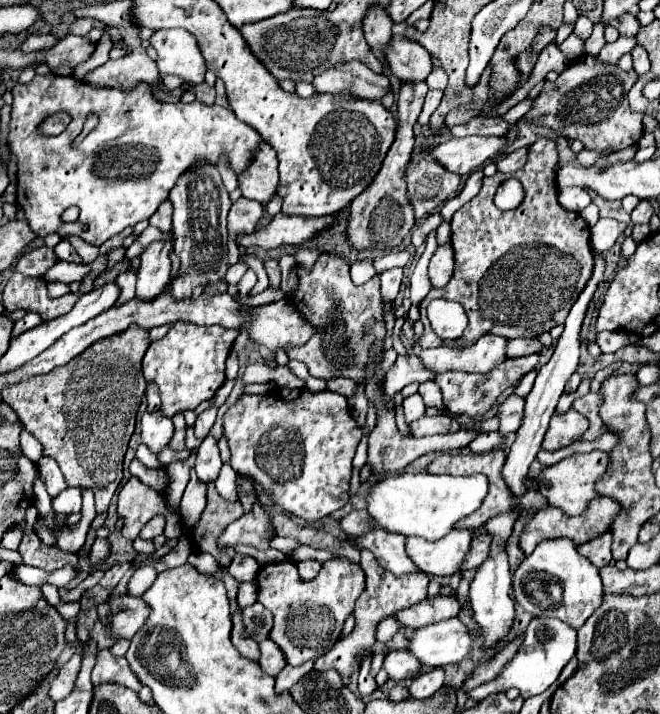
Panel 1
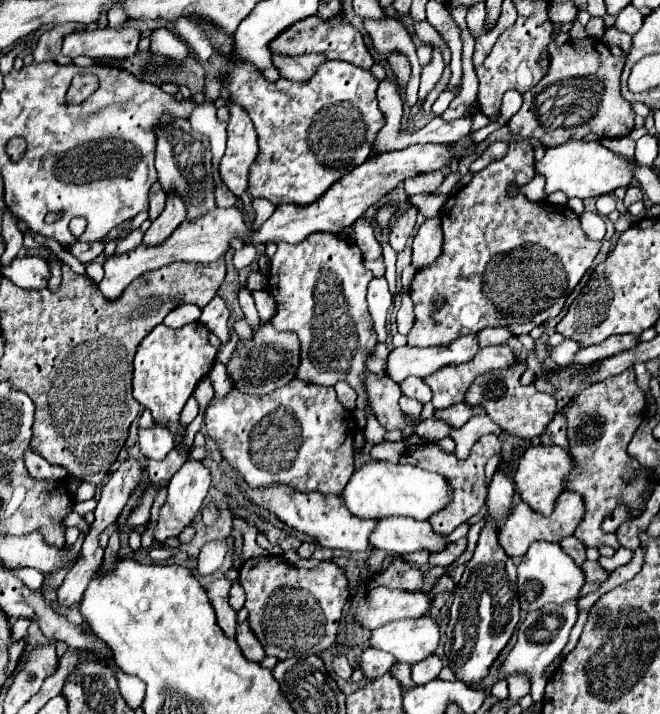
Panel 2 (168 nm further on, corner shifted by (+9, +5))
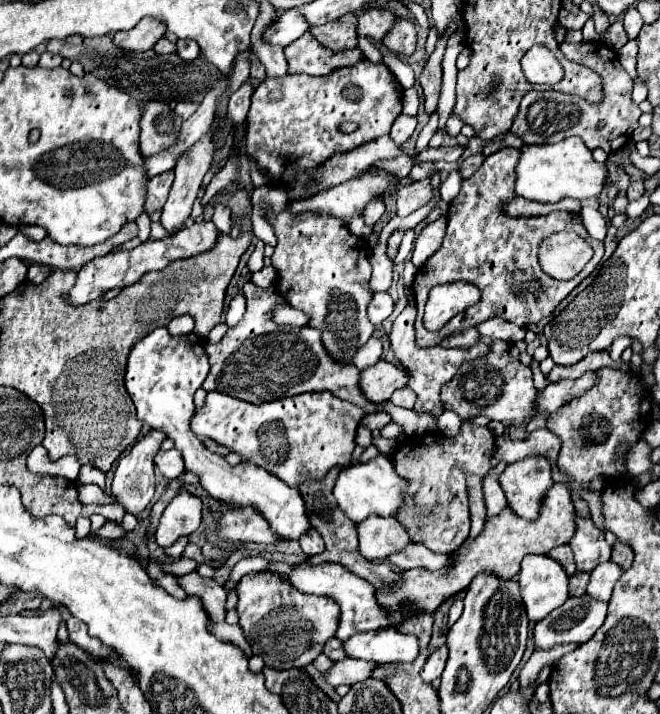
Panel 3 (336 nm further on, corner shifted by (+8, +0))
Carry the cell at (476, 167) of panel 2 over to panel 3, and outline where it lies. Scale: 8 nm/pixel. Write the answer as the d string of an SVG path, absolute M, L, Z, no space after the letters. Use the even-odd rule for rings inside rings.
M470 155L468 159L464 159L464 161L460 163L460 167L458 167L460 175L462 175L464 179L472 177L472 175L480 169L480 165L482 165L482 161L484 161L484 159L486 159L486 157L482 157L482 155Z

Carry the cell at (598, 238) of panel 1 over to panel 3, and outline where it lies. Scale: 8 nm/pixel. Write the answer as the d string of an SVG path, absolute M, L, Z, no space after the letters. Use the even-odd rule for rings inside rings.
M582 207L580 217L582 217L584 227L588 229L590 237L604 241L604 237L606 237L606 219L600 215L600 211L594 209L594 207Z

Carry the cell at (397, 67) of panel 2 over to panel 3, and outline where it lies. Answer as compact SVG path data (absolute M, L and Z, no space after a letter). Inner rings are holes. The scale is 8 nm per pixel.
M396 17L394 29L390 29L390 33L386 33L386 37L382 39L384 47L400 57L408 57L412 55L414 47L416 47L416 27L412 21Z

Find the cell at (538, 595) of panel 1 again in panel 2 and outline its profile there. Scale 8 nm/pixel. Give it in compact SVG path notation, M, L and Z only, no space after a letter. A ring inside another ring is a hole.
M533 542L523 556L521 564L517 566L517 594L519 594L519 606L521 610L537 610L545 604L565 604L569 600L579 600L579 592L585 584L585 572L577 564L573 564L573 558L569 558L559 544L549 542Z

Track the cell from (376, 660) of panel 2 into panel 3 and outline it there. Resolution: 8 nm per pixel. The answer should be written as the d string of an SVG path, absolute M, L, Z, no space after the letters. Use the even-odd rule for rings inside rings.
M344 659L336 661L326 673L324 679L328 685L338 687L338 685L354 685L358 681L364 681L370 677L372 669L376 665L370 661L358 661L358 659Z

